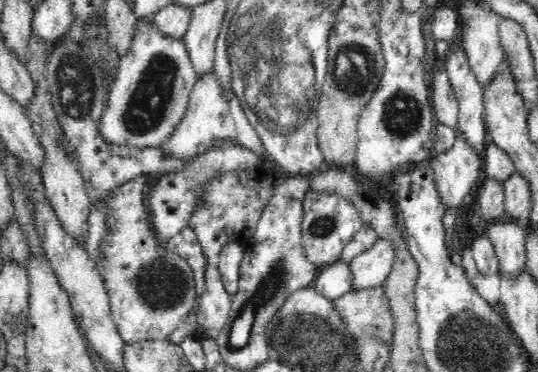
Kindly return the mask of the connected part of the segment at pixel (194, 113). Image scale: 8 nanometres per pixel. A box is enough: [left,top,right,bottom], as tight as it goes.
[160,70,240,161]

